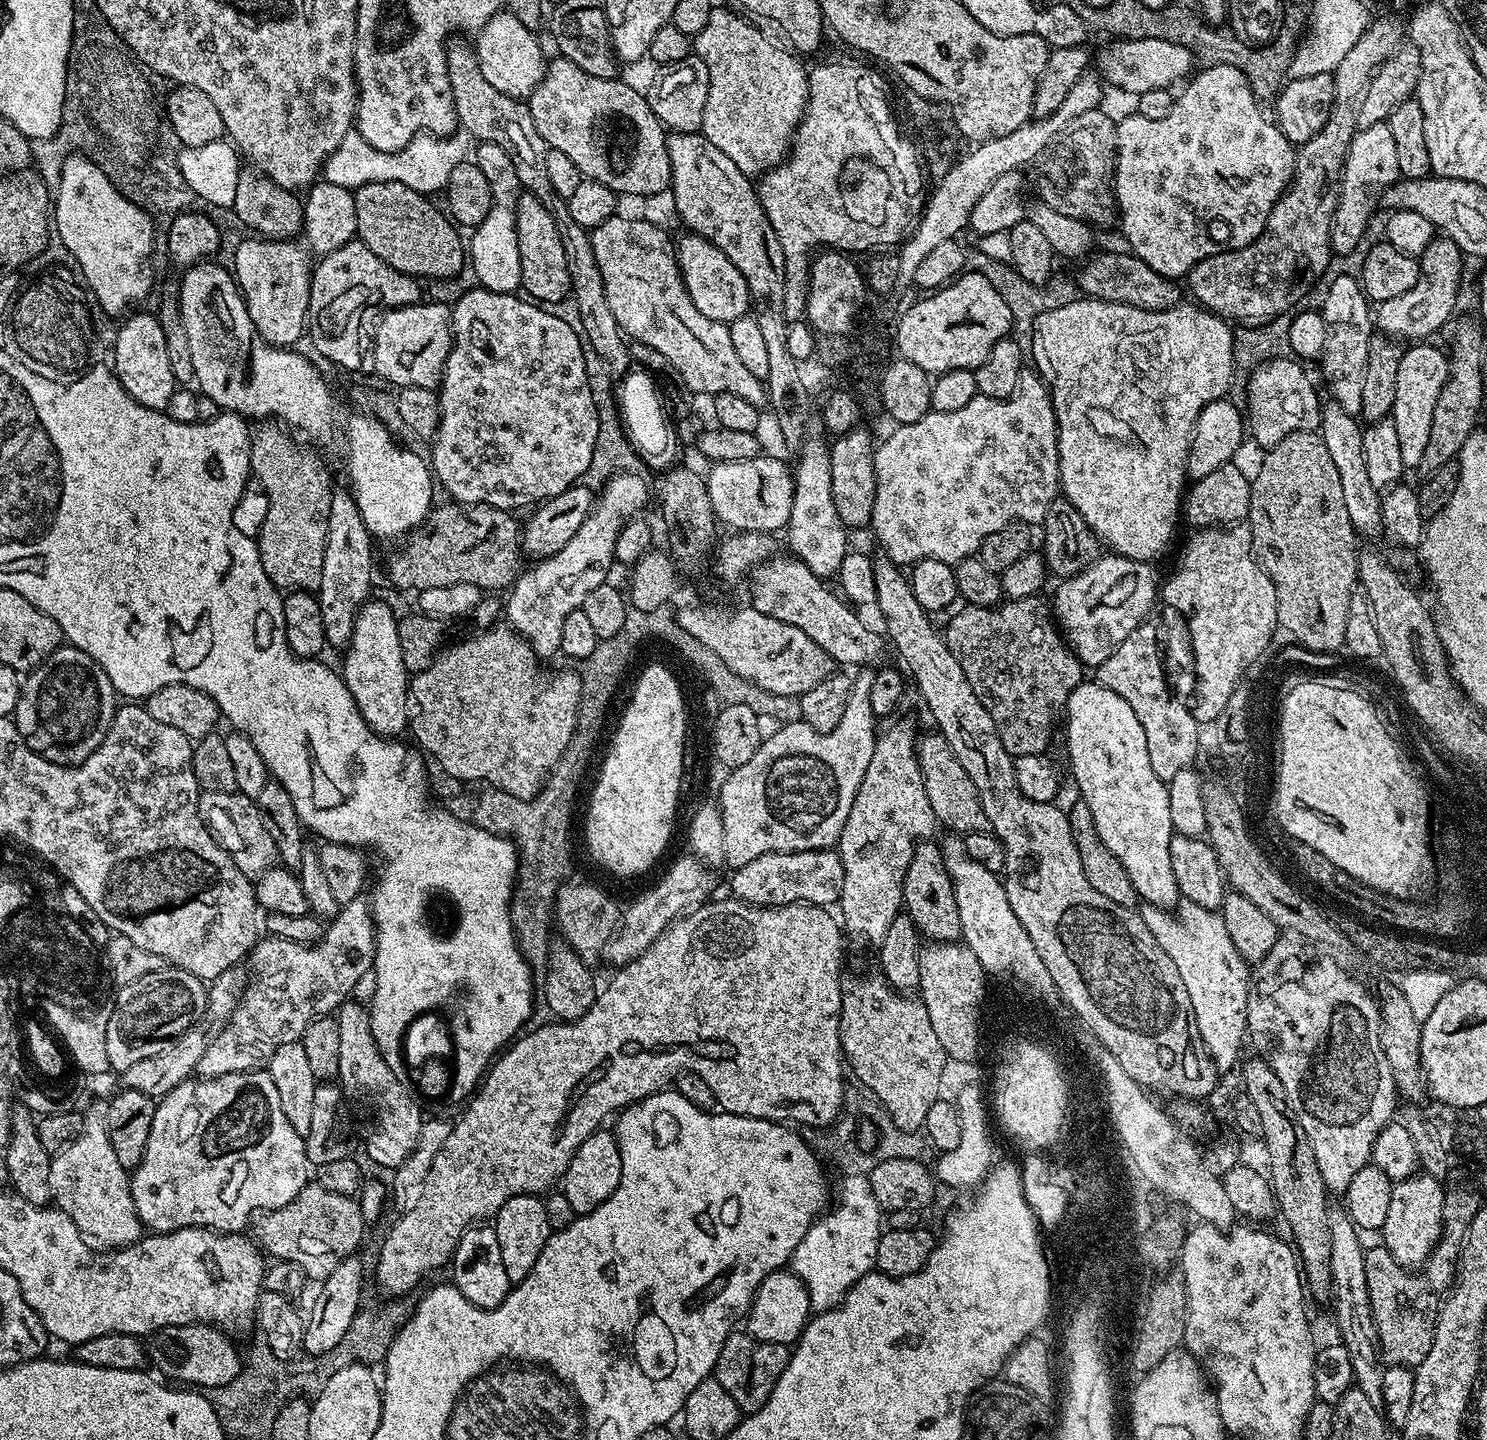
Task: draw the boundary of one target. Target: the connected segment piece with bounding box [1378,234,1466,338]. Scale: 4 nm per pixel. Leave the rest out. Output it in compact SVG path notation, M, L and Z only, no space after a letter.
M1440 234L1425 246L1424 253L1418 259L1418 282L1414 282L1414 286L1410 286L1406 294L1398 294L1398 298L1382 300L1378 304L1381 314L1384 315L1378 320L1379 327L1381 324L1385 328L1381 329L1393 337L1432 338L1440 327L1443 329L1453 319L1457 311L1456 299L1460 296L1460 275L1464 272L1465 253L1448 234Z

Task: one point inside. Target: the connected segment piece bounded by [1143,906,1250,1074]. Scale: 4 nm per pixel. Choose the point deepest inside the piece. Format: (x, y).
(1216, 977)

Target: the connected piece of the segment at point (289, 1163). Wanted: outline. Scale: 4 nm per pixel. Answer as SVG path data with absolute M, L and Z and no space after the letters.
M253 1070L250 1072L234 1072L211 1078L197 1079L197 1084L185 1082L177 1086L173 1092L167 1092L156 1105L154 1122L150 1126L150 1138L144 1158L140 1165L131 1173L131 1190L137 1212L143 1225L152 1230L175 1230L177 1228L194 1228L197 1226L211 1226L216 1230L240 1230L244 1219L251 1212L281 1208L293 1200L304 1185L309 1183L310 1163L305 1152L305 1137L290 1122L284 1112L282 1098L278 1094L278 1086L274 1084L272 1073L267 1070Z

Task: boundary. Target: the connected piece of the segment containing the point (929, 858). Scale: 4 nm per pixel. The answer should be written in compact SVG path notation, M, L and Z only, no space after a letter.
M933 842L917 843L916 853L912 855L910 866L904 875L904 899L907 913L915 922L917 929L925 937L928 936L932 942L956 942L961 939L960 919L958 918L958 906L956 905L956 888L952 885L952 876L948 872L948 865L945 863L945 853L940 853L940 848Z

